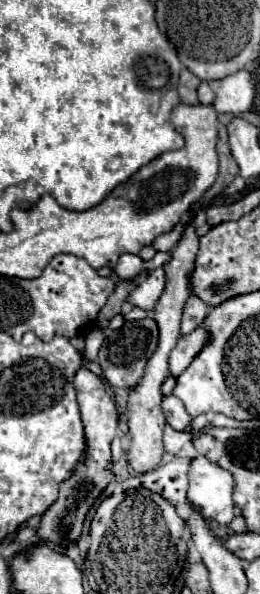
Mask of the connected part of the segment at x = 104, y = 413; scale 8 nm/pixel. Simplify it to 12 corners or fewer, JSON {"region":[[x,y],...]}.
{"region":[[80,367],[74,387],[88,457],[60,485],[38,535],[62,547],[114,479],[118,409],[100,377]]}

